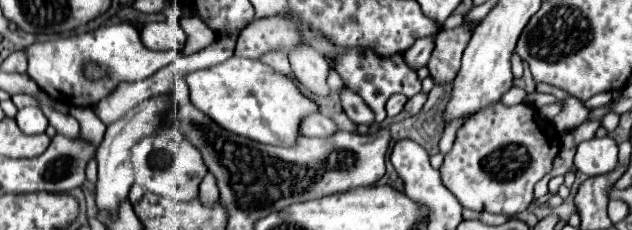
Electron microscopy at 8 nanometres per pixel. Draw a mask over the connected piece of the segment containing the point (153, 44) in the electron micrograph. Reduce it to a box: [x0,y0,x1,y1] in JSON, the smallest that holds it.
[142,22,186,52]

